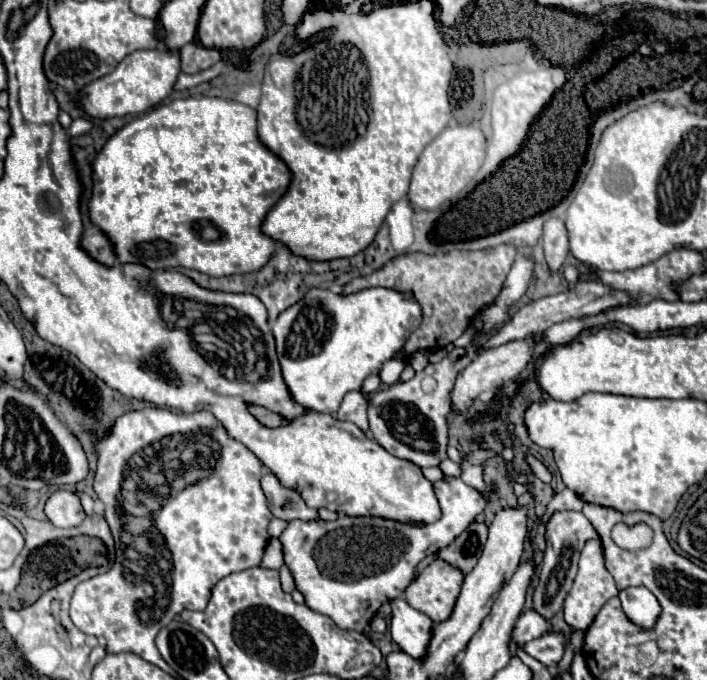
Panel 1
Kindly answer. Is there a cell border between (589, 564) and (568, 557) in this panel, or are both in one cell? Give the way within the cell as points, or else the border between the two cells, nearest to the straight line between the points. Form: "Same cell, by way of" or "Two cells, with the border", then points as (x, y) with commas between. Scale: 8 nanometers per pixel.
Two cells, with the border (564, 609), (565, 598), (571, 591), (575, 581), (584, 545), (587, 543), (587, 540), (598, 537)

